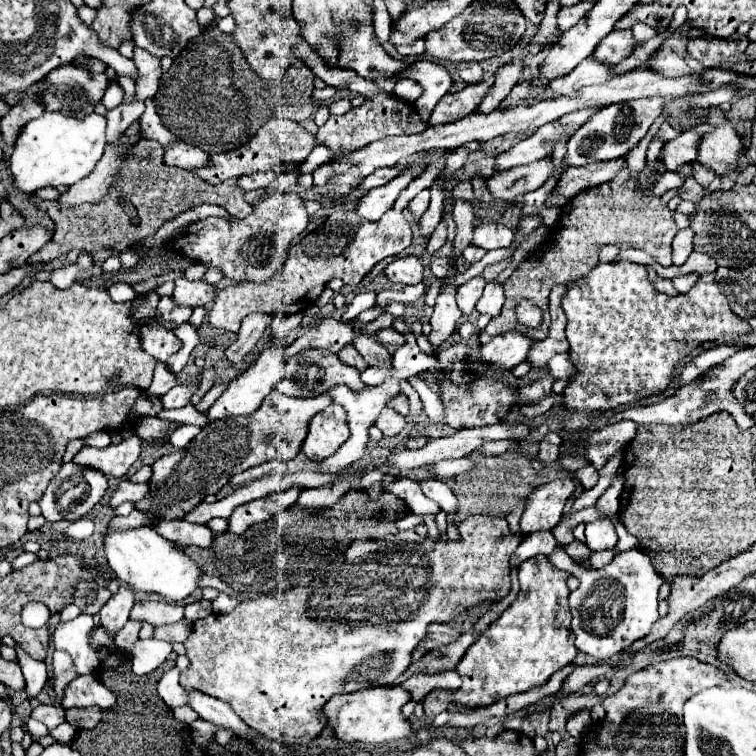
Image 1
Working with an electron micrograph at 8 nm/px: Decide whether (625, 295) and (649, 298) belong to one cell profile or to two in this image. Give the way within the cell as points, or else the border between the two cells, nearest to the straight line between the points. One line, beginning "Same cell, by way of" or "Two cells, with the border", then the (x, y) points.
Same cell, by way of (632, 284)

